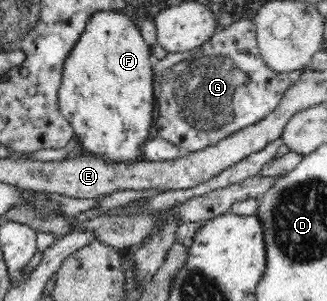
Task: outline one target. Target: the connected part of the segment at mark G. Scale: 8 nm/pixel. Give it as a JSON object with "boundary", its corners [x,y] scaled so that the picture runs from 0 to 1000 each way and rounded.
{"boundary":[[[734,60],[661,103],[612,173],[498,239],[489,322],[480,326],[483,385],[468,399],[480,452],[569,508],[654,485],[670,465],[801,399],[847,355],[865,312],[911,276],[924,246],[948,236],[948,226],[881,243],[832,236],[798,183],[780,76],[765,63]]]}

